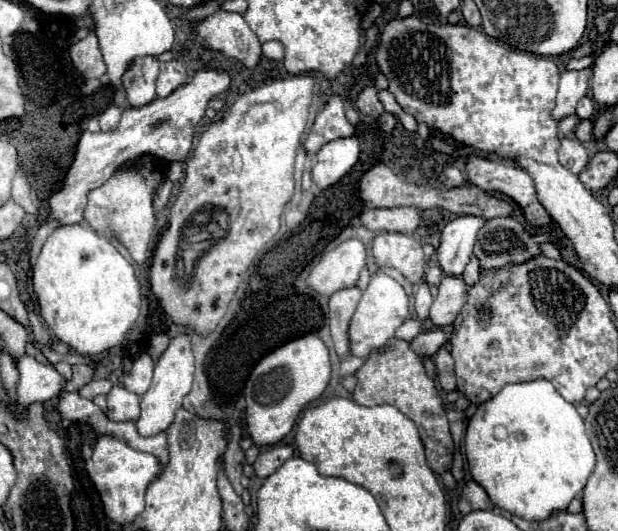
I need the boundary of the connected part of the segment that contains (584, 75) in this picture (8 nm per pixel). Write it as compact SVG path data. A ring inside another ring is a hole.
M591 69L583 71L563 71L559 81L559 93L557 93L557 105L551 111L551 117L555 121L561 121L569 115L575 115L577 101L587 93L589 87L589 73Z

